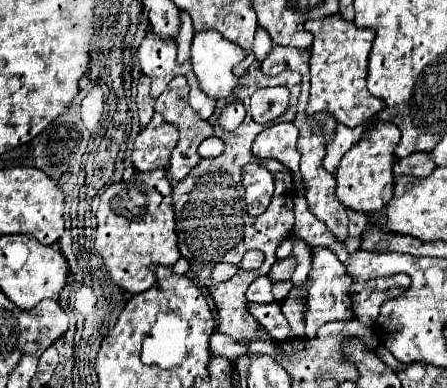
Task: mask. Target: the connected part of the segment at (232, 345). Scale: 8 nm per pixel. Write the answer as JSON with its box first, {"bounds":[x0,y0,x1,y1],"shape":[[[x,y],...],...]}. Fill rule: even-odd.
{"bounds":[210,332,248,362],"shape":[[[214,332],[212,338],[210,338],[210,352],[214,356],[224,356],[228,358],[230,362],[234,362],[238,356],[246,354],[248,348],[246,344],[240,344],[240,342],[234,342],[230,336],[226,334],[220,334],[220,332]]]}

